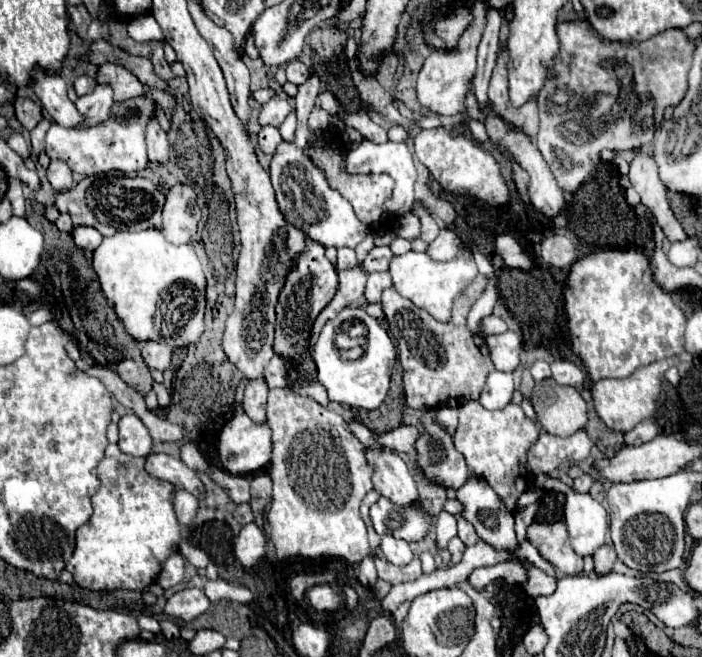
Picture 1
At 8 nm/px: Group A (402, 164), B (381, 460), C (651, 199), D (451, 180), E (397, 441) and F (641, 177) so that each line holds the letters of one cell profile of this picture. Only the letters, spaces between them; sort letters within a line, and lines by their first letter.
A
B
C F
D
E

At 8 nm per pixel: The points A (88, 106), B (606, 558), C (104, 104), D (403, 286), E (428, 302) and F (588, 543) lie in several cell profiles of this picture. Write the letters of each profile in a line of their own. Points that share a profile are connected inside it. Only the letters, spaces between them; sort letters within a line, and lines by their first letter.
A C
B
D E
F

